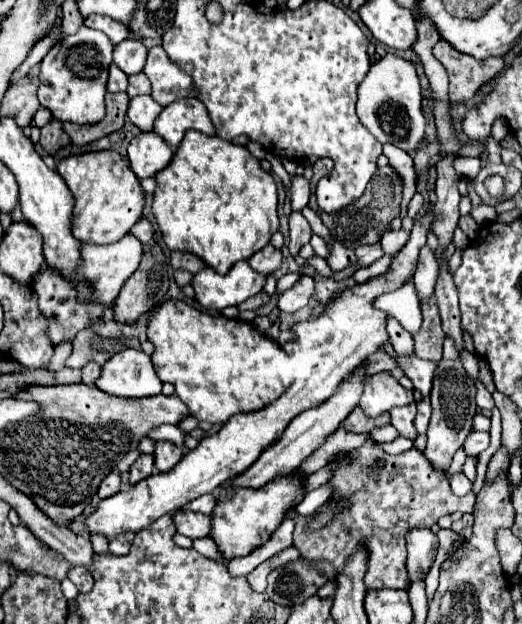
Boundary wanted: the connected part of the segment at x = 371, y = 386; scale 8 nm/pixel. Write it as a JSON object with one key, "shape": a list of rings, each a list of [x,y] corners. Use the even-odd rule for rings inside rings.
{"shape":[[[388,372],[374,374],[372,378],[364,380],[364,392],[360,396],[360,408],[368,416],[378,416],[382,412],[388,412],[394,406],[412,404],[414,396],[412,390],[402,388],[396,378],[392,378]]]}

